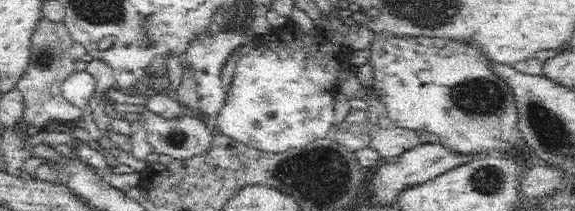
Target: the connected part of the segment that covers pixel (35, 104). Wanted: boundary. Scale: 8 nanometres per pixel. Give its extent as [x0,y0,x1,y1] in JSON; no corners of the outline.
[16,16,82,127]

